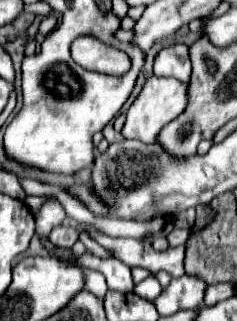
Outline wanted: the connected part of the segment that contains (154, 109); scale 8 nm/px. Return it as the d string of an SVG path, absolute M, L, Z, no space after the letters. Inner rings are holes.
M152 75L146 79L144 89L136 97L136 101L130 105L126 113L126 123L122 129L122 135L126 139L138 139L142 143L154 143L160 129L176 119L180 113L184 113L184 107L188 107L188 83L180 83L172 77L156 77Z

